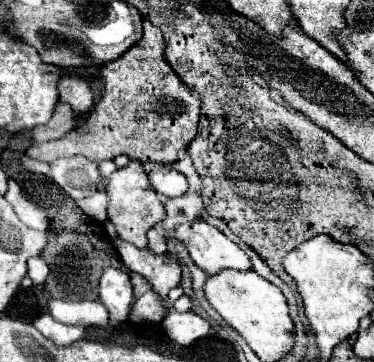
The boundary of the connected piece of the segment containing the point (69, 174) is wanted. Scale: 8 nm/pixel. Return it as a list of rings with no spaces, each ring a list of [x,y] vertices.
[[[72,156],[72,158],[58,158],[50,166],[54,182],[74,200],[98,192],[102,176],[98,172],[96,162],[84,156]]]

